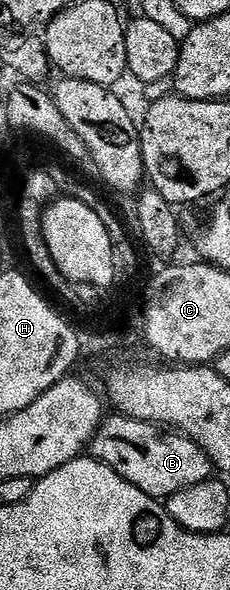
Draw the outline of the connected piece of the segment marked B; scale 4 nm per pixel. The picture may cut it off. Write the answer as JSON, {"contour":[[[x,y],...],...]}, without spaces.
{"contour":[[[122,414],[114,418],[116,420],[108,419],[100,427],[89,445],[89,452],[94,459],[108,464],[121,474],[121,478],[137,486],[137,490],[163,502],[189,486],[212,479],[213,465],[209,454],[205,454],[197,442],[174,430],[164,431],[160,425],[150,424],[147,420],[132,420]]]}

